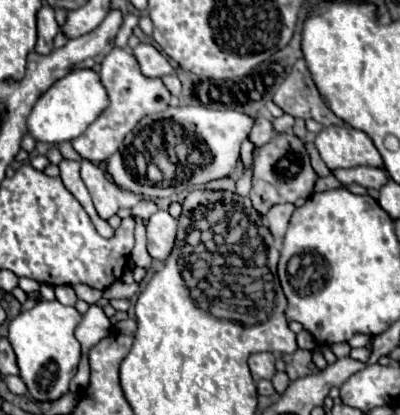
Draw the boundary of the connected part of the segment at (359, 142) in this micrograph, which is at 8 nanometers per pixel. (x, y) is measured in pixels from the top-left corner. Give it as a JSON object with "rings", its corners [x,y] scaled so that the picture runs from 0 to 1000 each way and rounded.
{"rings":[[[820,304],[785,337],[800,381],[830,410],[885,400],[955,400],[955,376],[925,328],[875,304]]]}

